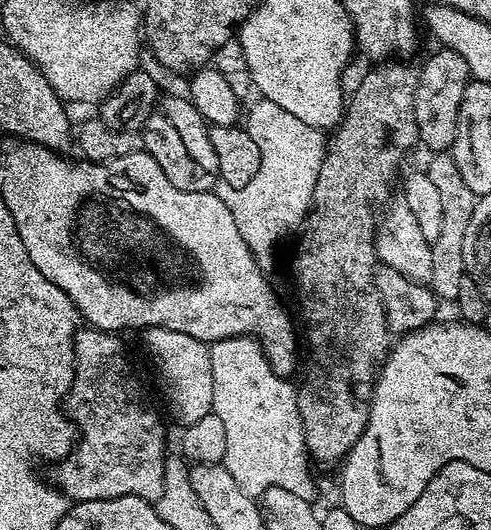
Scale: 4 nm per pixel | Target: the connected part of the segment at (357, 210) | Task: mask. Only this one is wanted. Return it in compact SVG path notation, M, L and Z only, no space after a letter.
M385 60L374 65L377 67L362 76L353 94L351 90L341 120L328 139L325 159L319 168L319 180L315 180L313 205L300 227L301 239L293 254L297 302L301 305L301 322L305 325L303 346L309 349L303 354L305 375L297 386L297 403L310 459L325 466L332 462L340 463L365 430L369 402L373 398L373 383L391 345L385 309L375 284L379 259L377 245L373 241L379 232L379 218L373 215L373 205L390 193L389 185L401 166L401 157L405 150L413 145L416 147L419 142L415 124L418 71L401 62L404 61Z

